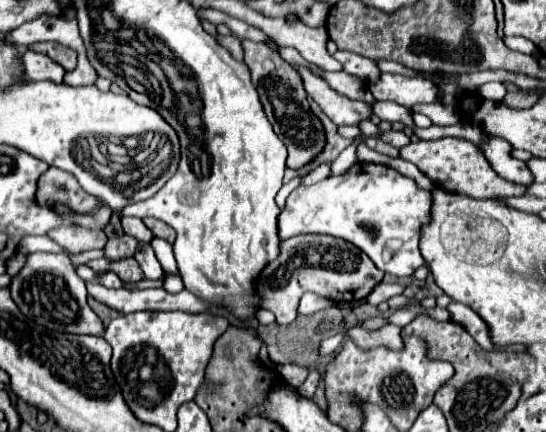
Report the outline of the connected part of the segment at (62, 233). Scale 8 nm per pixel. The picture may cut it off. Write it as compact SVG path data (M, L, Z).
M59 227L59 229L49 231L49 237L55 239L59 245L63 245L63 249L71 253L79 253L87 249L101 249L107 241L103 231L91 231L83 227L71 227L71 229Z

